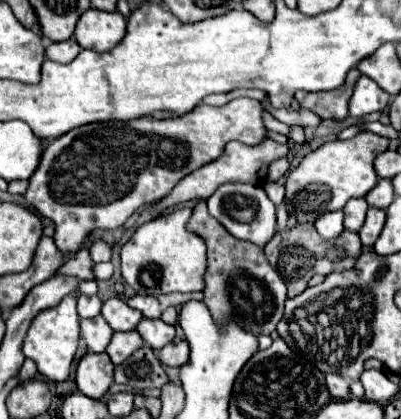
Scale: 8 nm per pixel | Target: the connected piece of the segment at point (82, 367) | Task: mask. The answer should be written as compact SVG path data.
M87 352L77 366L77 388L89 398L101 400L113 384L113 362L103 354Z

